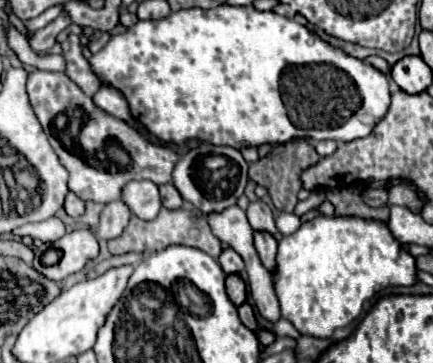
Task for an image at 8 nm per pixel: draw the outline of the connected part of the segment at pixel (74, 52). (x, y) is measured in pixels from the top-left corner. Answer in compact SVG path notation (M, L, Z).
M72 33L61 46L62 54L66 60L66 76L72 78L86 94L94 96L104 82L100 80L98 74L92 71L88 60L84 58L79 37Z

